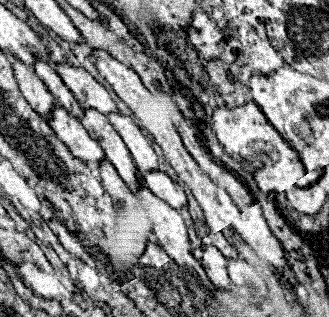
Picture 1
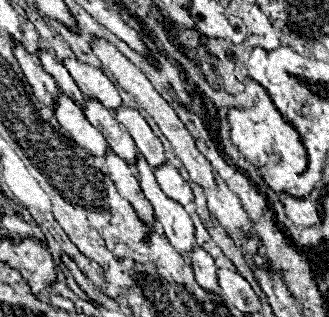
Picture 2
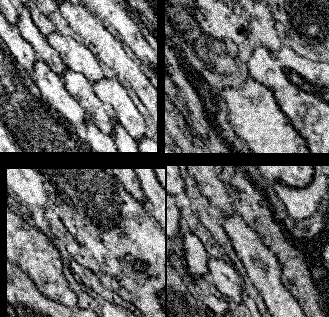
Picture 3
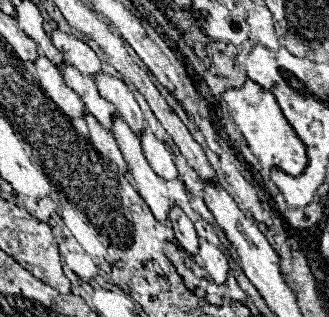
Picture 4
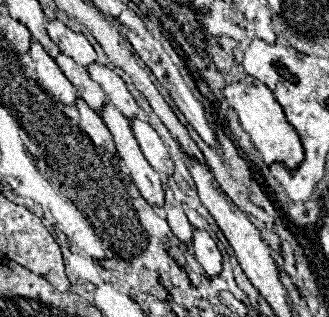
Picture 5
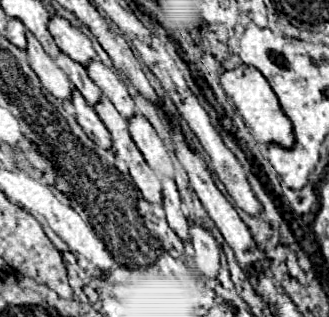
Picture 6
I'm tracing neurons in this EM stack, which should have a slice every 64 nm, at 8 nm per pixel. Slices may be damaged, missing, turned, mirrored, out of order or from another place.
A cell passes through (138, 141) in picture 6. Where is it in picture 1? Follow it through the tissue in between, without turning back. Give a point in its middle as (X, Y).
(168, 190)

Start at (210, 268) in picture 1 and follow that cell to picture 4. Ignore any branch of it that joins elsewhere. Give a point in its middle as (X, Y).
(187, 236)

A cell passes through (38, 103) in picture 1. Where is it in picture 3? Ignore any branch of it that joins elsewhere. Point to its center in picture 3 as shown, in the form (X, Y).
(20, 49)

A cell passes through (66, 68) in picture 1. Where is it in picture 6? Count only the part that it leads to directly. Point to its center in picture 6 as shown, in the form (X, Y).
(74, 44)

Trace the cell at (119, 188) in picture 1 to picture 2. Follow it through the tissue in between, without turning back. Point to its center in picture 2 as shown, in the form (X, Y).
(121, 173)

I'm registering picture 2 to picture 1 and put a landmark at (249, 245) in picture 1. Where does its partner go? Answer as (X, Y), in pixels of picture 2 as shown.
(246, 261)

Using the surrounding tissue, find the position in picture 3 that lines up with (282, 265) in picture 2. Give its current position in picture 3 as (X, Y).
(279, 262)

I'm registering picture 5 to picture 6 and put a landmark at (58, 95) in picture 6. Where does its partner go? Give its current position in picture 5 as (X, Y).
(54, 87)

